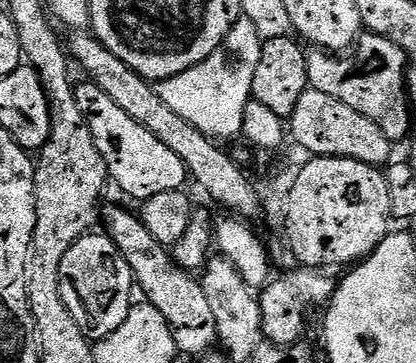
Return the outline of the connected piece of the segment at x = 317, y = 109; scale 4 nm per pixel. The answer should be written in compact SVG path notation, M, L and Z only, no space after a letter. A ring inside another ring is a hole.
M310 87L298 100L297 111L289 118L289 133L295 136L296 143L307 155L344 157L376 167L386 167L393 161L393 142L373 119L365 119L361 111L353 111L353 107L345 107L345 103L333 99L333 95L325 95Z

